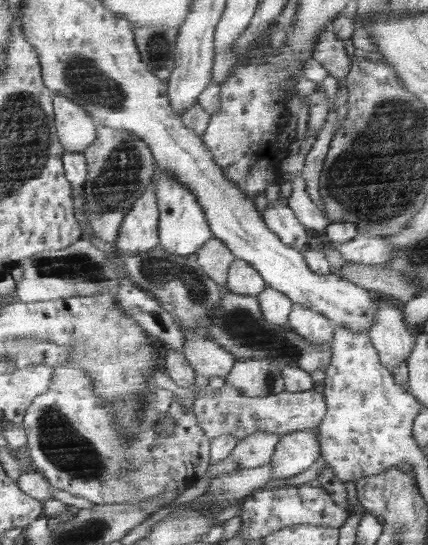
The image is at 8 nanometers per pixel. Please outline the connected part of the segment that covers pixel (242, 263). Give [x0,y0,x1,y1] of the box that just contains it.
[228,258,268,296]

